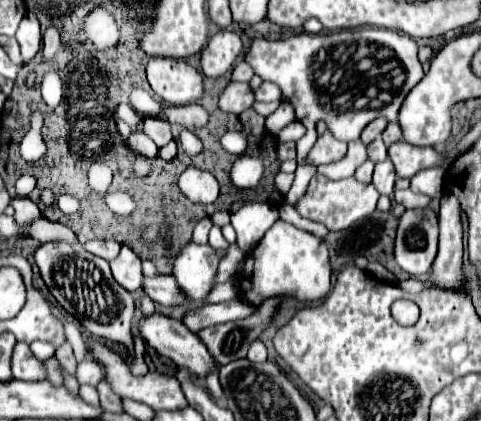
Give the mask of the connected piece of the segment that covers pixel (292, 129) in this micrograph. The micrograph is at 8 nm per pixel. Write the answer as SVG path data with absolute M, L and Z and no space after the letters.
M293 121L293 123L289 123L289 125L285 127L283 133L277 135L277 141L279 141L279 143L285 143L285 141L297 141L297 139L303 137L303 133L305 133L305 127L303 127L299 121Z

